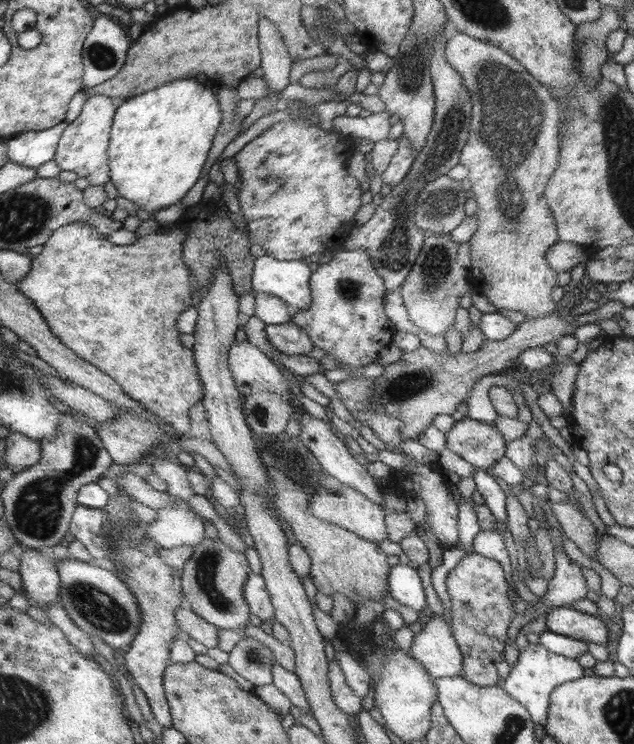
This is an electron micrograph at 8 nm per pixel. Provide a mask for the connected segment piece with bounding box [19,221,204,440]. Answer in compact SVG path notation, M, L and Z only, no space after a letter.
M70 223L54 231L49 242L43 244L42 253L31 256L31 270L19 282L20 291L33 301L62 343L113 377L133 400L166 421L184 440L194 437L190 411L204 399L200 369L194 364L195 354L180 344L174 326L178 314L192 305L190 270L184 260L188 235L186 229L172 224L130 245L116 246L106 240L104 233L98 234L93 224Z

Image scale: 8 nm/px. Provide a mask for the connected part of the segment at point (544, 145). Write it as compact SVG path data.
M451 32L445 46L446 61L453 65L464 77L465 88L469 89L473 103L472 130L461 154L461 164L469 170L469 175L466 178L466 187L477 204L477 211L474 215L476 220L478 220L478 229L476 229L476 233L469 240L470 258L472 259L472 264L469 267L470 279L474 282L477 291L486 296L492 305L496 306L497 311L513 310L524 314L527 320L535 320L536 318L545 318L552 314L552 310L556 310L556 302L550 298L550 292L556 286L556 272L549 265L546 257L549 249L554 246L554 243L558 243L560 238L557 234L557 226L552 216L552 211L546 202L544 194L546 183L550 176L553 175L553 172L557 170L557 164L560 162L561 109L558 108L557 100L551 89L535 78L520 61L506 53L504 49L497 47L497 45L490 44L489 41L478 40L477 37L468 36L462 32Z

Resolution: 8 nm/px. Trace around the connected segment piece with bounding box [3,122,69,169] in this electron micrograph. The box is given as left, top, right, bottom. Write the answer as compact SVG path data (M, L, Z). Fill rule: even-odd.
M62 122L46 130L18 133L8 141L4 141L3 144L8 148L10 162L38 169L55 157L62 134L68 125L67 122Z

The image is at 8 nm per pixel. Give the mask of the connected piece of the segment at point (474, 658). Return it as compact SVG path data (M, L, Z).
M473 552L449 571L446 585L452 604L450 632L462 653L460 676L483 687L498 686L496 664L504 660L506 632L516 614L508 598L504 569L499 561Z

